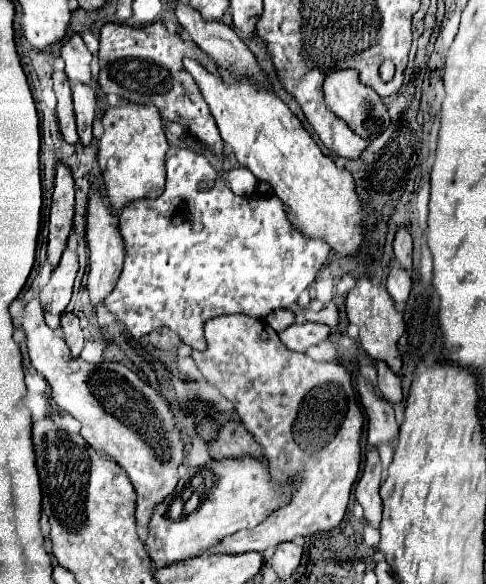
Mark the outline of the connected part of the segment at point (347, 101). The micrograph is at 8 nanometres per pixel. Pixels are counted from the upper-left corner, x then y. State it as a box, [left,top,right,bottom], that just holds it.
[323,68,391,142]

